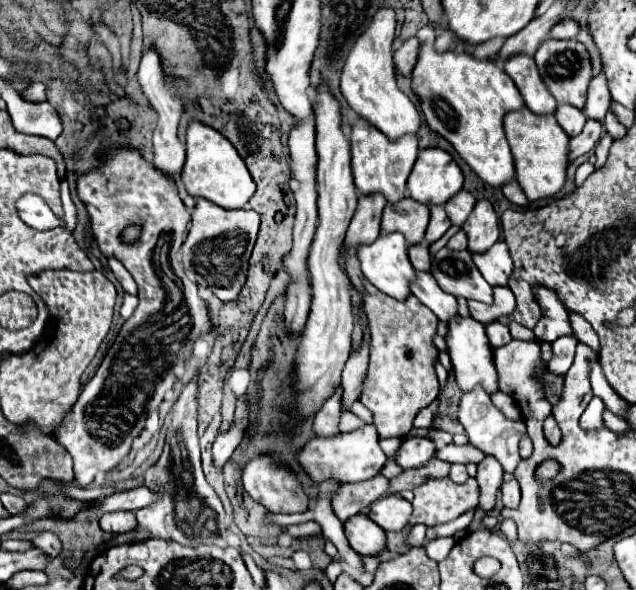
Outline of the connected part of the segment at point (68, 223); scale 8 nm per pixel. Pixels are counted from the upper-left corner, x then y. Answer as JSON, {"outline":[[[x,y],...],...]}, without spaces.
{"outline":[[[68,184],[62,186],[62,204],[64,204],[64,218],[60,220],[62,228],[66,228],[68,232],[74,232],[74,228],[76,228],[76,206],[74,206],[74,202],[70,198]]]}

